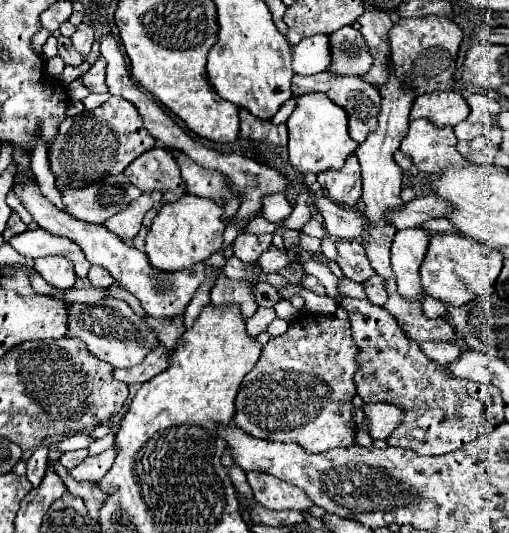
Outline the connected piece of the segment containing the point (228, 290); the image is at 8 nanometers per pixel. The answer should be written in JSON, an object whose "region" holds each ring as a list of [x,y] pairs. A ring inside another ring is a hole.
{"region":[[[225,274],[217,276],[209,296],[211,306],[237,306],[245,320],[251,318],[257,310],[251,284],[245,280],[229,280]]]}

